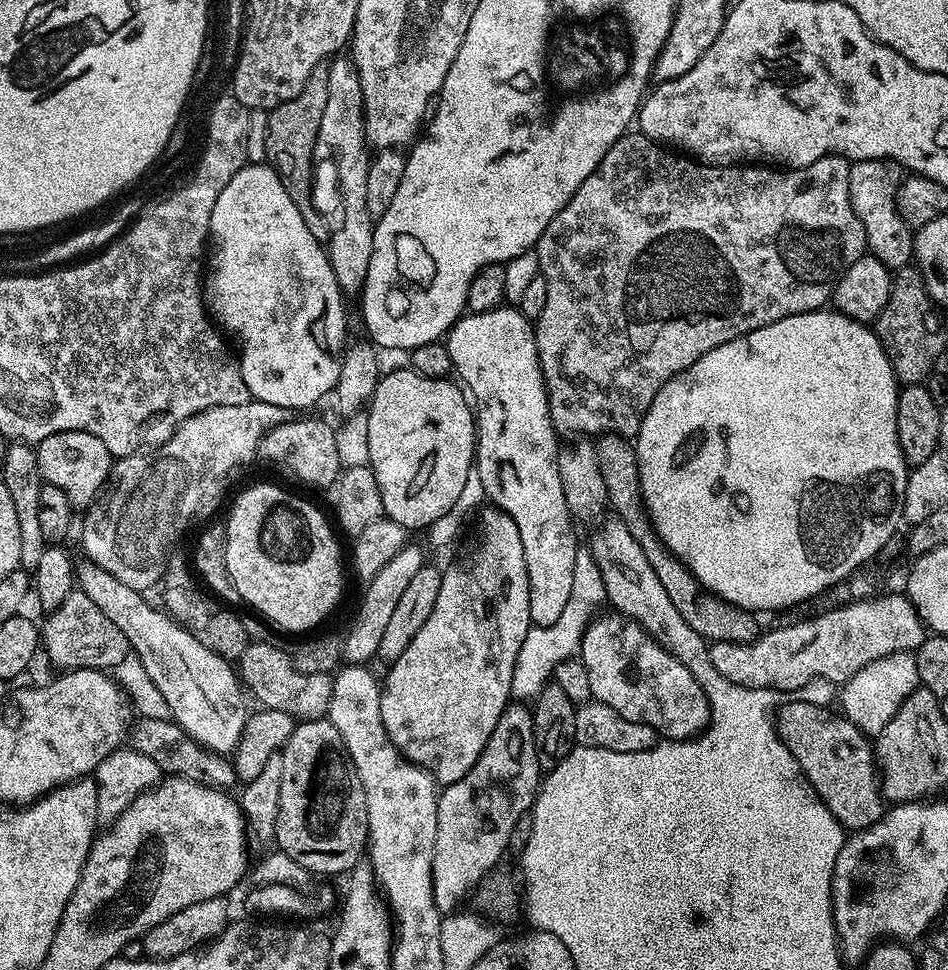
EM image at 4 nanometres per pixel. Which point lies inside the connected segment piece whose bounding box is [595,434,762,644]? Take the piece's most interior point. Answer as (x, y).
(712, 617)

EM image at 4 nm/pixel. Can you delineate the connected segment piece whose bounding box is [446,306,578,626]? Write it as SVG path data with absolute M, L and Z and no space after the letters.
M501 306L489 312L461 315L446 336L455 375L467 387L471 395L480 399L474 408L476 417L476 459L474 470L482 478L486 490L497 488L495 507L513 520L522 538L522 550L526 558L526 570L530 582L530 618L533 625L552 624L566 607L570 598L570 586L574 583L574 558L578 541L572 515L566 506L566 494L562 490L562 478L558 474L556 453L558 433L552 425L548 405L548 391L544 388L544 375L536 353L536 334L533 321L521 314L519 307Z

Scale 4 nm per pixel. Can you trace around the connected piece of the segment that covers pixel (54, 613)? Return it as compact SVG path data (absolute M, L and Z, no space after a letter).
M82 591L71 592L62 602L62 606L51 609L47 616L48 621L42 624L42 648L48 653L51 663L55 666L57 664L60 670L74 668L112 670L130 652L128 639L122 634L122 630L118 630L118 626L114 626L114 622L110 622L110 618L106 618L106 614L102 614L102 610L98 610L98 606L94 606L94 602L90 602L90 598L86 598Z

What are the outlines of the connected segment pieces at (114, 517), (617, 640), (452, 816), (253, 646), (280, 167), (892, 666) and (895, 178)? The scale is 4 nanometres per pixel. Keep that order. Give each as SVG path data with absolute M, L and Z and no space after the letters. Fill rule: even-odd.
M251 398L242 406L214 406L179 424L174 435L155 449L156 457L153 460L144 456L148 454L119 457L113 463L110 479L106 484L106 495L97 496L83 513L85 516L84 525L80 528L80 544L88 555L85 557L128 588L145 590L155 580L157 583L164 574L160 565L160 560L164 560L164 548L168 548L168 540L172 540L172 536L176 536L176 532L184 528L184 520L188 520L188 512L192 512L192 504L196 504L196 496L200 496L196 488L204 488L204 480L208 480L208 476L216 476L216 472L232 468L236 460L244 460L251 465L257 459L261 438L271 428L285 424L293 416L291 408L274 406L270 402Z
M615 610L609 613L593 619L580 643L578 656L589 675L591 699L610 706L610 710L618 710L622 718L649 724L669 740L699 736L706 727L705 722L712 719L712 711L694 674L660 641L653 640L644 625ZM691 716L696 721L688 720Z
M509 703L498 718L494 734L490 734L490 742L486 742L478 762L474 762L465 776L447 785L438 796L432 893L440 913L455 913L459 909L456 907L467 898L468 891L472 887L475 889L489 875L488 869L500 855L508 852L514 822L531 809L541 783L542 769L534 746L532 713L523 703Z
M249 643L239 656L238 676L243 687L256 695L257 705L264 708L282 710L301 721L319 720L327 717L332 693L333 677L326 672L306 674L292 665L292 657L287 651L272 644Z
M321 66L315 68L306 78L306 90L294 94L294 98L282 100L276 108L268 112L266 126L267 163L278 174L282 186L286 186L286 194L294 198L294 206L298 206L298 214L302 214L302 222L306 222L306 230L317 238L327 237L326 218L318 214L312 201L312 155L318 138L318 126L321 125L322 112L326 110L328 97L328 69Z
M895 652L886 658L875 659L843 683L840 694L841 706L839 705L841 713L854 722L865 735L874 738L901 708L905 698L916 690L919 679L917 660L913 653Z
M858 160L850 170L850 202L854 206L854 214L858 214L866 230L867 251L890 270L907 268L914 260L914 232L896 205L896 189L901 179L901 169L891 160Z

